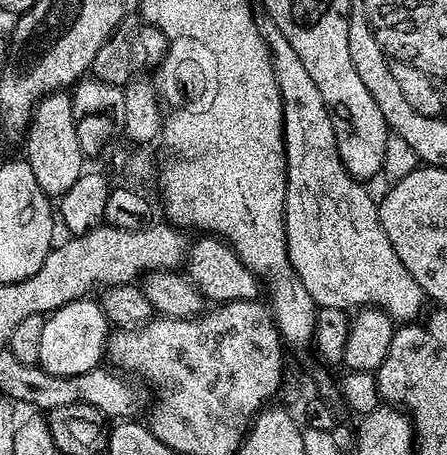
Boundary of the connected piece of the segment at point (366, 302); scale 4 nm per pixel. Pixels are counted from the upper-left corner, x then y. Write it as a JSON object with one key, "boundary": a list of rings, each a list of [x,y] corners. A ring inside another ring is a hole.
{"boundary":[[[270,17],[259,19],[259,32],[271,51],[283,102],[283,152],[287,158],[283,224],[287,230],[287,252],[295,276],[301,281],[301,285],[305,285],[305,293],[313,297],[316,308],[375,308],[386,311],[396,321],[418,320],[424,314],[423,286],[416,281],[413,273],[409,273],[409,269],[405,269],[389,237],[385,237],[385,229],[379,220],[376,196],[371,196],[360,180],[347,173],[337,149],[333,121],[329,117],[325,101],[321,101],[321,89],[317,89],[313,77],[309,77],[309,72],[305,70],[305,65],[301,65],[301,57],[297,57],[297,52],[293,45],[289,45],[285,33],[281,33],[281,29]]]}

